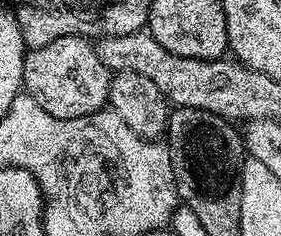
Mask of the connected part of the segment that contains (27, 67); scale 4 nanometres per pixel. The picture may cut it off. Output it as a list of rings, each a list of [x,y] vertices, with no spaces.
[[[66,36],[65,38],[57,38],[53,42],[49,42],[49,46],[41,46],[40,48],[30,49],[23,57],[23,88],[26,95],[31,96],[37,102],[37,106],[41,106],[41,110],[45,110],[53,118],[61,118],[68,120],[69,118],[81,118],[88,116],[94,112],[104,111],[105,105],[108,103],[111,95],[111,77],[113,75],[112,69],[105,66],[105,62],[99,57],[99,49],[90,39],[82,36]]]

